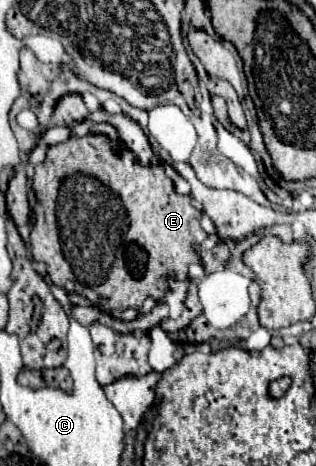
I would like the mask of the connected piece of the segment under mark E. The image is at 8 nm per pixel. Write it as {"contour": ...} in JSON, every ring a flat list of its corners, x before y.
{"contour":[[71,134,67,142,51,146,45,162,35,168,33,190,39,202,37,206,39,210,33,210,35,222,31,226,33,260,45,262,47,274,51,276,53,284,59,288,65,288,69,294,81,294,93,304,111,302,111,312,127,310,127,308,139,310,145,298,153,298,157,302,165,298,169,286,161,290,159,288,161,278,165,284,169,278,187,280,189,264,199,262,199,256,195,254,193,246,201,244,207,238,207,232,201,228,201,210,191,206,189,196,181,196,173,190,173,180,167,178,163,166,141,166,135,160,135,154,127,150,123,142,119,148,119,142,111,142,109,138,103,138,103,136,89,134,89,136,77,138]]}

